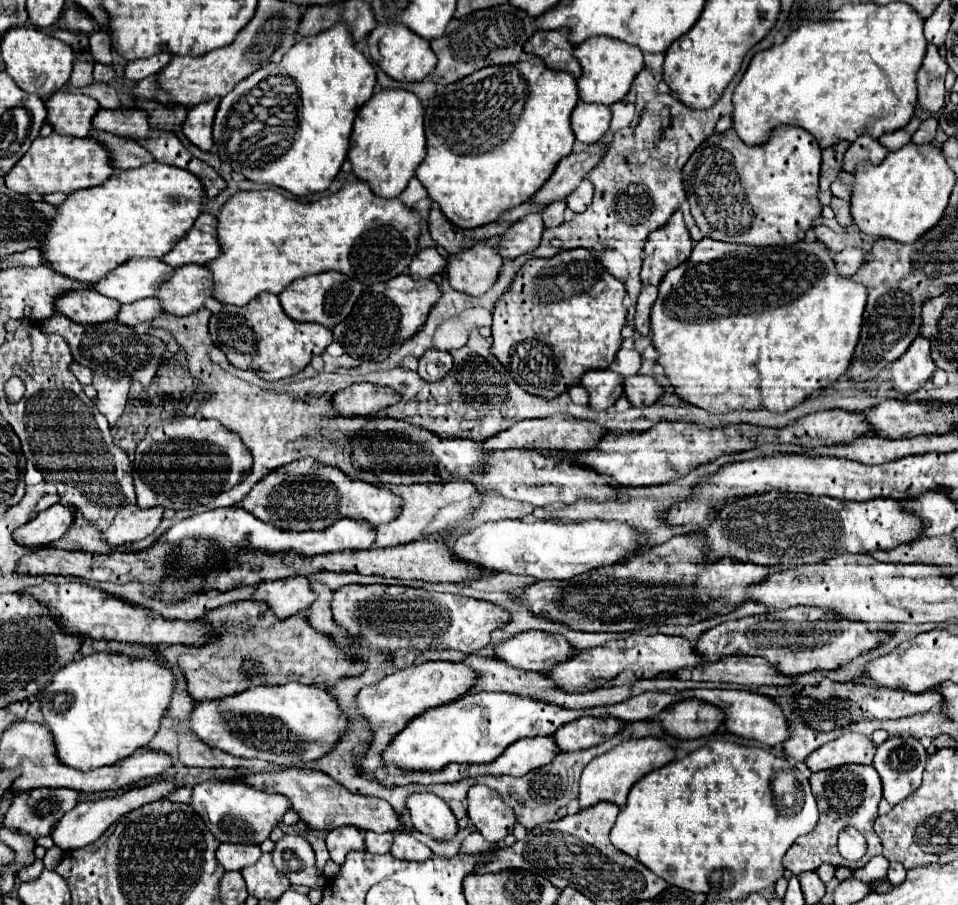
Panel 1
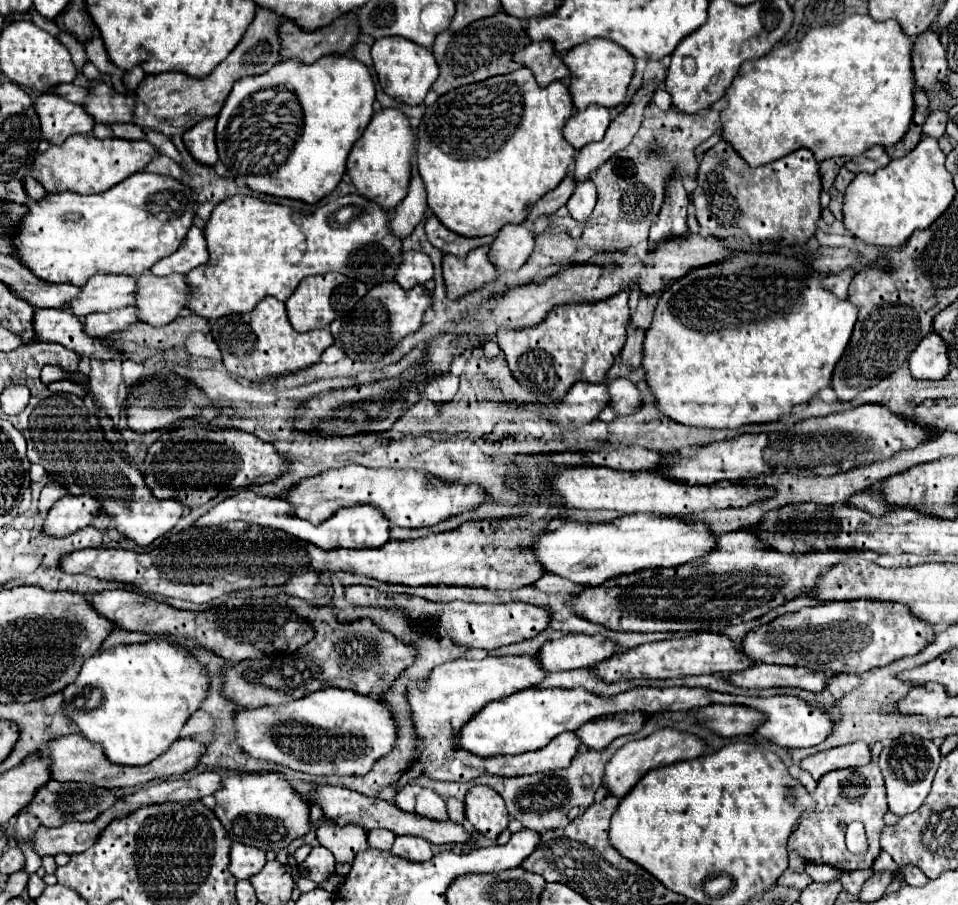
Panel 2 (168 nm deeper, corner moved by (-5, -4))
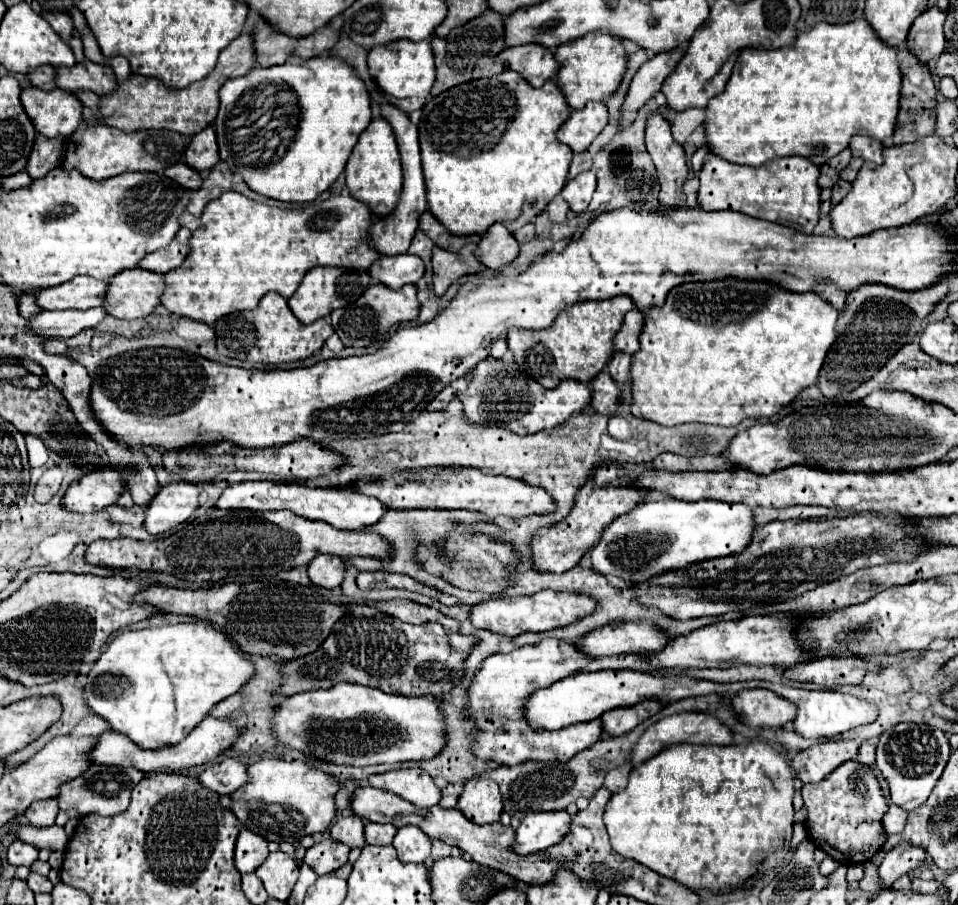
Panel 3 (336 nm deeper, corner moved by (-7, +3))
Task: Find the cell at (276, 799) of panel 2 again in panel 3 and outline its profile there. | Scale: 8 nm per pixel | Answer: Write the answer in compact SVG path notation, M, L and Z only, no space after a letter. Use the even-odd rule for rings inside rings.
M262 758L248 766L248 774L248 782L230 794L230 810L244 828L268 842L296 844L304 836L326 830L336 816L334 794L338 792L338 782L328 774L306 766L302 760L286 762L282 758Z

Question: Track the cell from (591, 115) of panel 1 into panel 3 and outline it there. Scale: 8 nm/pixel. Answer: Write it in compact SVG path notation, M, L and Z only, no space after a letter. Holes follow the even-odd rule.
M588 102L582 110L574 110L558 130L558 140L574 152L584 152L592 140L608 124L608 108L604 102Z

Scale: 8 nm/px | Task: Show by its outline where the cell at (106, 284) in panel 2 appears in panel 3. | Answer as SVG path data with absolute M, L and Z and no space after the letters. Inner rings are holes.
M76 276L60 286L40 290L38 306L42 306L44 310L90 310L94 306L102 306L106 290L106 280Z

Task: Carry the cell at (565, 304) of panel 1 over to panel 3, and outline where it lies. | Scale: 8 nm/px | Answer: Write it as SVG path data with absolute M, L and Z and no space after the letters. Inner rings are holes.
M614 296L600 302L578 302L570 308L568 316L558 316L550 328L544 330L520 330L508 332L508 348L514 352L514 360L526 376L534 378L544 388L556 388L562 380L574 378L588 384L614 354L614 334L622 328L622 320L634 302L628 296Z

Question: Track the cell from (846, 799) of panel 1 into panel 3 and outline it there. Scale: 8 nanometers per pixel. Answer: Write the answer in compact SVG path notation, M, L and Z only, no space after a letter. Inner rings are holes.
M858 760L844 762L838 770L830 772L822 782L804 784L800 794L804 798L804 808L808 812L808 816L806 816L806 834L808 834L808 838L814 842L816 848L824 850L830 858L838 860L840 864L844 864L844 866L864 864L886 842L886 834L884 834L884 828L882 828L882 816L888 810L888 802L886 802L886 798L882 794L880 782L878 782L872 766L862 764Z

